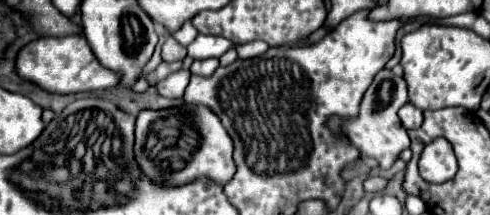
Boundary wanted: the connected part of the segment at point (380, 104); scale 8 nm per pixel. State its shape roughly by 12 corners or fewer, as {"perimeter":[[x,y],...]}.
{"perimeter":[[381,69],[341,131],[389,169],[409,147],[407,85]]}

